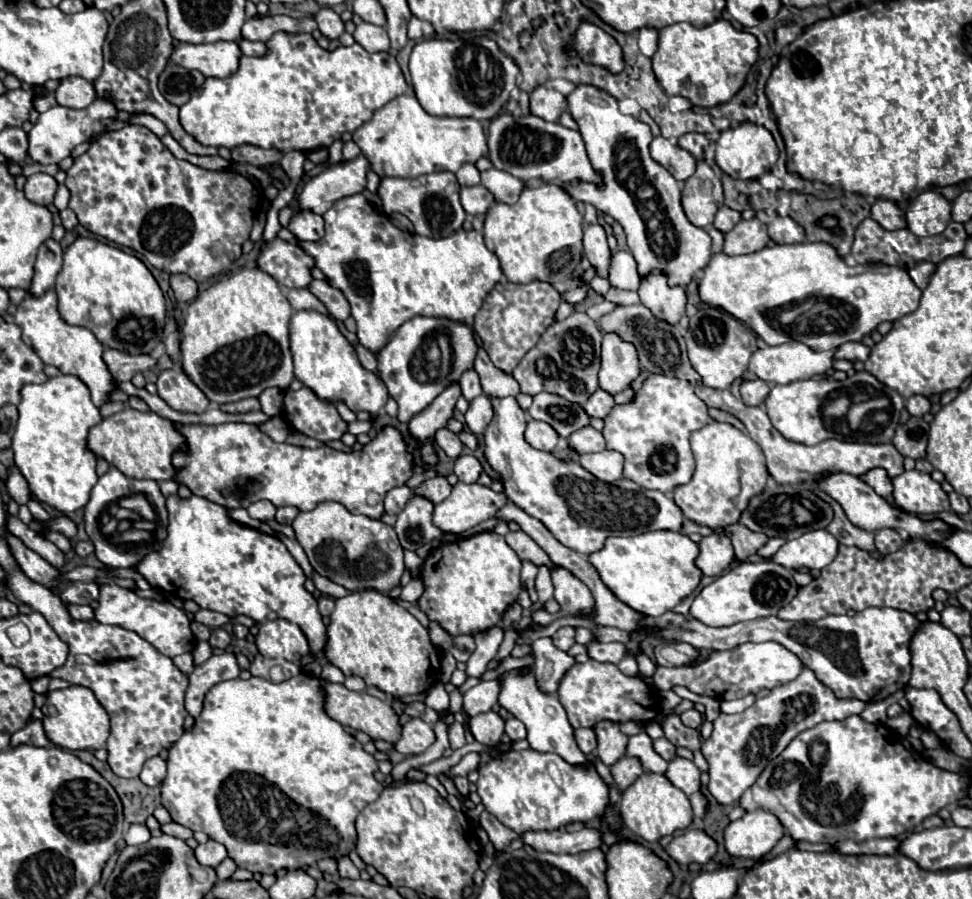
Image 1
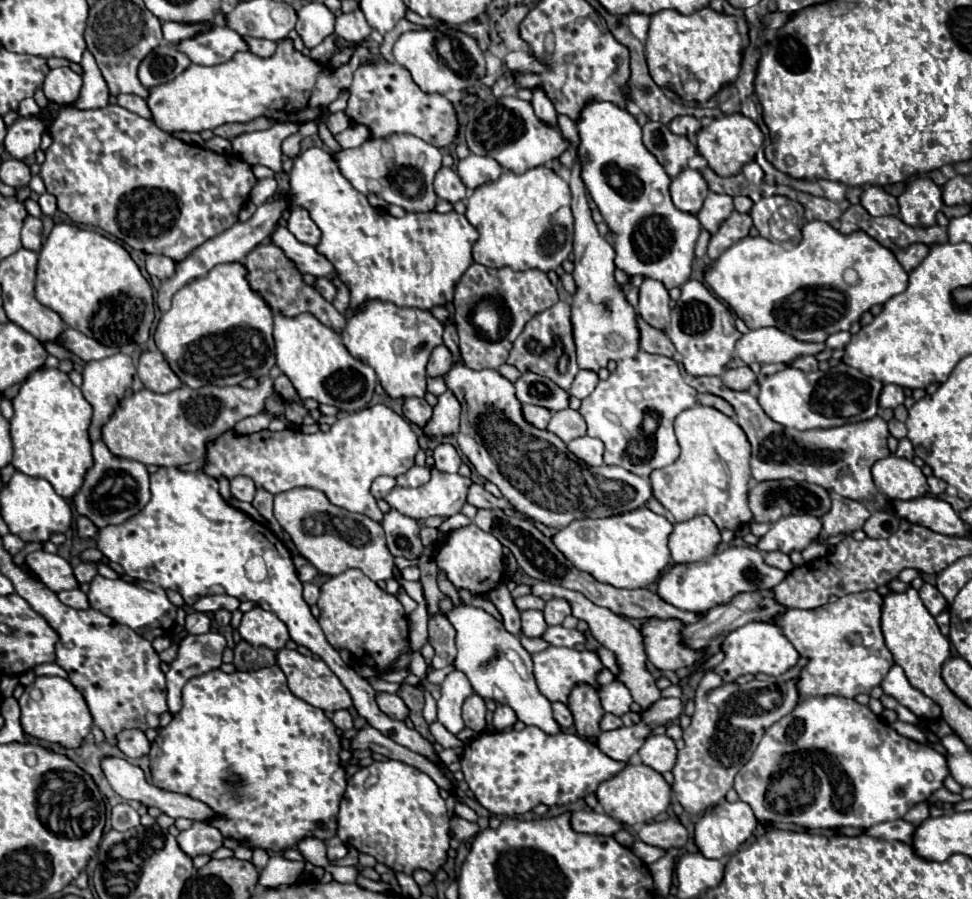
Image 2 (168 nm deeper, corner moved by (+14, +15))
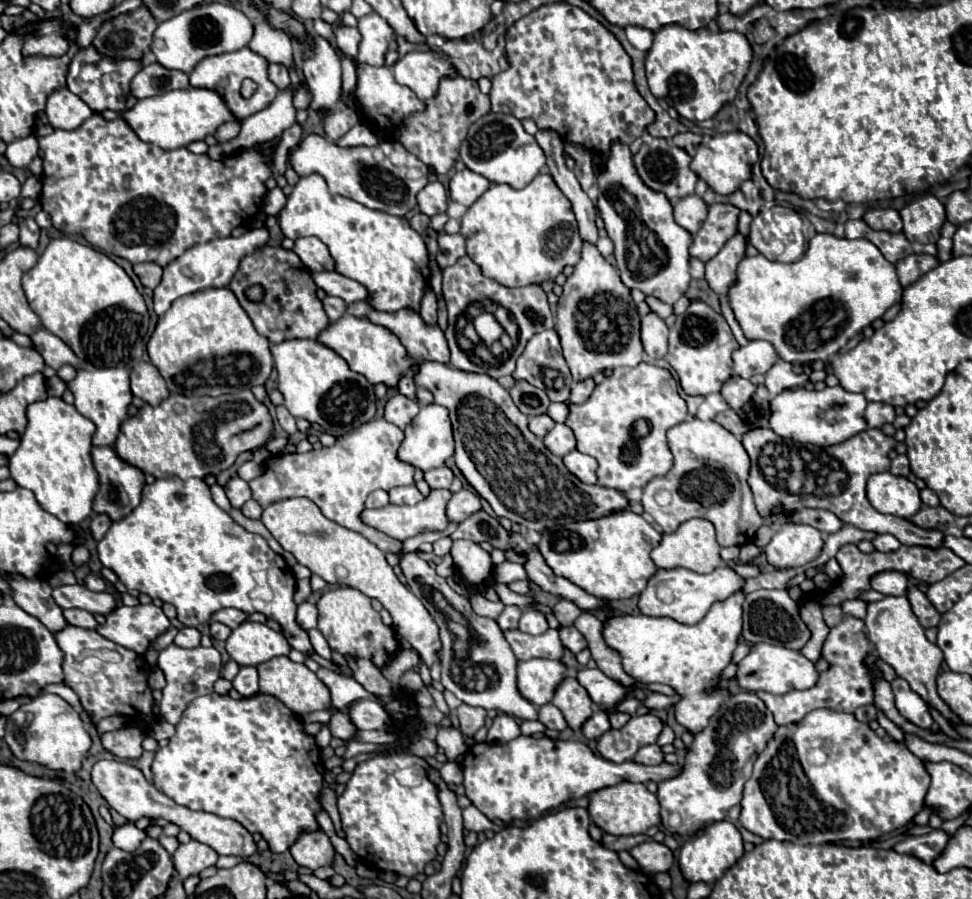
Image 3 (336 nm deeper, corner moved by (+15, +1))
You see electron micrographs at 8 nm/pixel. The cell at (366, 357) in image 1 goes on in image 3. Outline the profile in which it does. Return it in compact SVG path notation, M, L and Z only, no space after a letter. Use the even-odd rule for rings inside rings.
M265 246L257 250L249 258L245 258L245 262L241 262L239 272L233 276L229 288L235 292L239 304L249 314L251 322L255 324L255 330L269 338L269 342L273 344L293 338L317 338L331 324L321 300L315 294L317 286L311 280L311 272L297 258L297 254L293 254L293 250L285 250L281 246ZM251 286L263 288L261 300L253 302L247 298L245 292Z

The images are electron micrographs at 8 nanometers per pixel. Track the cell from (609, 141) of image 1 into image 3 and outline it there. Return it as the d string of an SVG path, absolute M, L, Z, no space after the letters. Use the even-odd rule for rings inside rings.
M615 140L609 148L609 154L603 156L599 154L597 162L597 186L599 186L599 196L597 196L597 210L605 222L605 230L609 238L615 244L615 260L617 260L617 270L621 274L621 280L629 288L639 288L643 294L655 296L665 304L675 304L689 288L691 274L689 274L689 248L693 244L693 236L681 228L673 220L673 206L669 198L663 192L651 190L641 176L635 170L633 164L633 154L627 144L621 144Z

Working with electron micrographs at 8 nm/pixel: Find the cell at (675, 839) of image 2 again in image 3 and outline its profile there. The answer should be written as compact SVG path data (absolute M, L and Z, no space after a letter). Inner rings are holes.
M655 840L643 842L631 850L631 856L639 862L641 870L645 872L667 872L673 864L673 852Z

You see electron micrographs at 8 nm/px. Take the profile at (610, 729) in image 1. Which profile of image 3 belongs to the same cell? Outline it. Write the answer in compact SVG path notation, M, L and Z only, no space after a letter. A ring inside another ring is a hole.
M565 678L561 682L561 686L557 686L553 704L563 712L565 720L573 732L581 732L583 724L595 712L593 700L589 698L587 690L575 678Z

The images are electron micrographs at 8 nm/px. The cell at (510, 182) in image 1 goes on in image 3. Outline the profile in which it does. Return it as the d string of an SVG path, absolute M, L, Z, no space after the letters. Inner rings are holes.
M465 168L463 172L455 172L455 176L451 178L449 198L463 206L471 206L489 186L491 182L485 176L475 174L469 168Z

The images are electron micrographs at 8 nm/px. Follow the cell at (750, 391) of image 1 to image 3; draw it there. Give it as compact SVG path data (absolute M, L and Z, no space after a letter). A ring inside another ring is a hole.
M731 376L721 388L721 394L723 394L725 402L733 410L739 410L743 404L747 404L751 400L753 392L755 392L755 386L749 380L743 380L739 376Z

